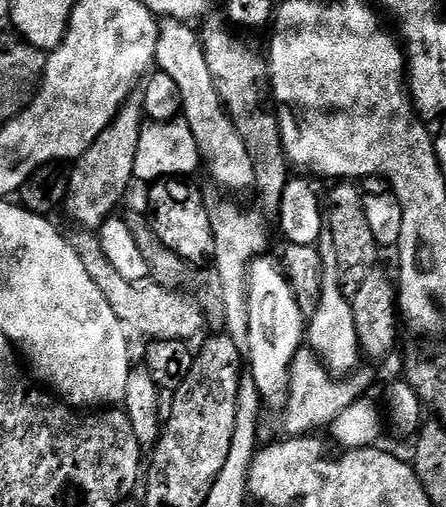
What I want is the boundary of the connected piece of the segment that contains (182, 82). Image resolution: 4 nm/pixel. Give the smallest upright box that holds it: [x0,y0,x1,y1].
[156,18,255,192]

